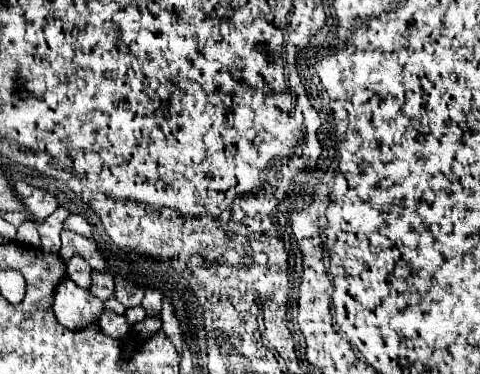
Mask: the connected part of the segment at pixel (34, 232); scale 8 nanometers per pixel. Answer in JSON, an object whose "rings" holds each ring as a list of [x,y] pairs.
{"rings":[[[27,220],[21,225],[21,229],[17,229],[17,241],[23,245],[40,247],[39,233],[32,221]]]}

